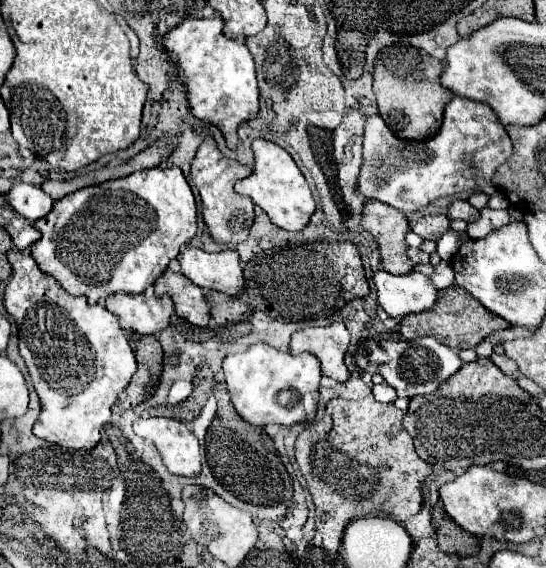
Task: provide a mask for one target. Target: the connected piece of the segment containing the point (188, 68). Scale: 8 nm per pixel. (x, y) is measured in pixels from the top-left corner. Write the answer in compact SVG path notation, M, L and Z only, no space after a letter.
M220 16L208 20L188 18L186 22L182 22L182 26L170 30L162 44L166 44L166 50L176 60L180 78L188 86L188 102L192 106L192 114L198 120L218 126L226 138L228 148L234 150L238 144L236 128L242 122L256 118L260 108L260 92L250 50L244 42L226 38L222 34L222 28L224 22Z

